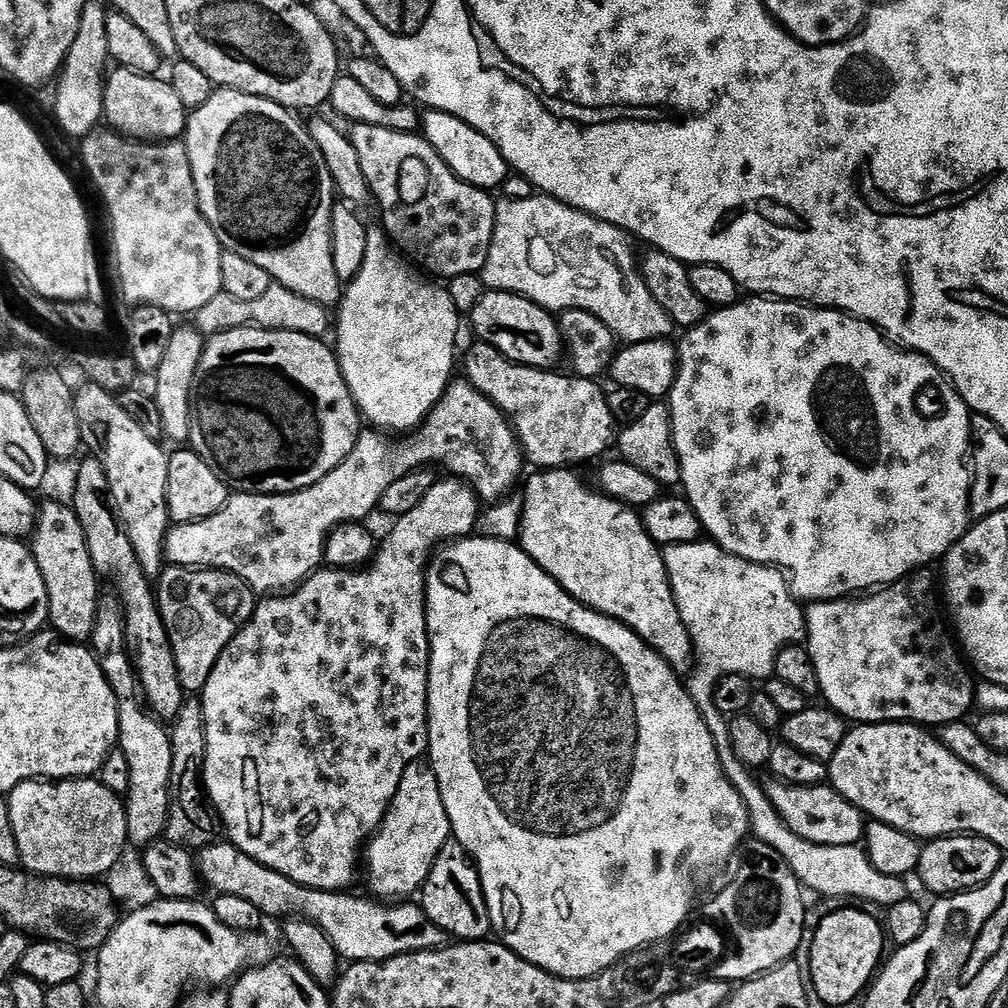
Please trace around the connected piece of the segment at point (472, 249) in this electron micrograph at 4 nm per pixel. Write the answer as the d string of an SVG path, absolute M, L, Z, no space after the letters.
M356 124L353 129L350 132L352 145L358 150L358 162L362 162L362 174L366 174L366 182L370 182L373 201L384 211L382 223L389 241L429 277L441 276L441 281L449 282L462 275L482 273L495 234L497 201L488 197L491 195L485 189L459 180L423 135L395 132L373 124Z

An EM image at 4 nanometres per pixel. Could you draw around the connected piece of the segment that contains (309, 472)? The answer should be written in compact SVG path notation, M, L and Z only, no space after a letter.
M258 327L226 330L217 336L207 337L204 357L200 360L198 383L194 388L194 419L192 421L191 447L215 472L229 489L250 492L258 496L278 496L302 492L324 483L329 474L340 467L354 450L356 439L362 431L362 415L345 382L335 351L323 339L308 337L302 333L274 332Z

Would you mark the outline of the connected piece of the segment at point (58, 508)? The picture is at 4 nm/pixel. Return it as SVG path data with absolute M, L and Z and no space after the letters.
M45 499L43 503L38 508L30 547L46 582L50 624L68 640L84 642L95 630L95 616L102 595L102 588L96 585L98 571L92 561L88 538L76 509L54 499Z

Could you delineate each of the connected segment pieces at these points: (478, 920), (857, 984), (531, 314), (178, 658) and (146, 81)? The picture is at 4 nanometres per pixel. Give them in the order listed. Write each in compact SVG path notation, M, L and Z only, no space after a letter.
M445 847L428 875L428 883L422 889L423 896L424 912L442 931L448 932L449 937L459 938L464 942L480 942L487 937L484 936L487 932L493 931L490 910L480 881L480 872L472 857L463 848Z
M848 906L852 908L840 908L837 912L832 912L829 914L828 917L825 918L824 921L821 922L820 925L816 928L816 933L811 933L810 942L812 938L812 953L808 956L808 968L812 971L812 984L810 980L810 988L811 991L814 993L815 999L816 996L818 999L821 1000L824 1004L848 1004L851 1000L859 1001L861 997L867 993L870 985L873 983L874 977L877 975L878 969L881 967L882 961L885 959L886 951L884 952L884 942L886 944L886 932L885 929L882 927L881 921L880 924L878 921L875 920L874 917L871 916L868 912L859 912L859 907L856 906Z
M485 291L470 313L476 338L496 348L514 364L528 366L539 371L558 368L564 358L566 346L557 319L548 311L516 294Z
M169 567L167 572L159 581L160 588L158 584L160 616L164 619L168 641L172 644L176 673L180 675L181 688L188 694L200 694L203 693L218 658L228 649L228 643L241 627L248 623L250 608L247 608L244 603L253 598L254 592L240 576L235 576L232 572L200 570L195 573L196 580L200 584L209 584L212 588L218 587L220 583L232 584L228 592L216 588L213 592L206 593L203 600L200 596L191 596L190 593L180 589L182 572L179 567Z
M116 66L113 69L107 73L102 101L107 127L137 142L179 141L185 135L189 113L171 82L156 76L143 76L129 68Z

